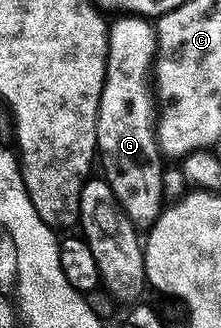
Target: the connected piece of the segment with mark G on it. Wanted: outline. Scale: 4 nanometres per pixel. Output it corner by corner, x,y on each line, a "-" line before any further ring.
119,16
110,23
107,32
107,67
101,88
97,112
97,154
103,158
105,180
113,188
121,208
136,227
147,228
159,217
165,203
162,196
162,174
165,167
155,141
157,108
153,106
153,88
149,77
155,58
155,28
148,19
138,16

